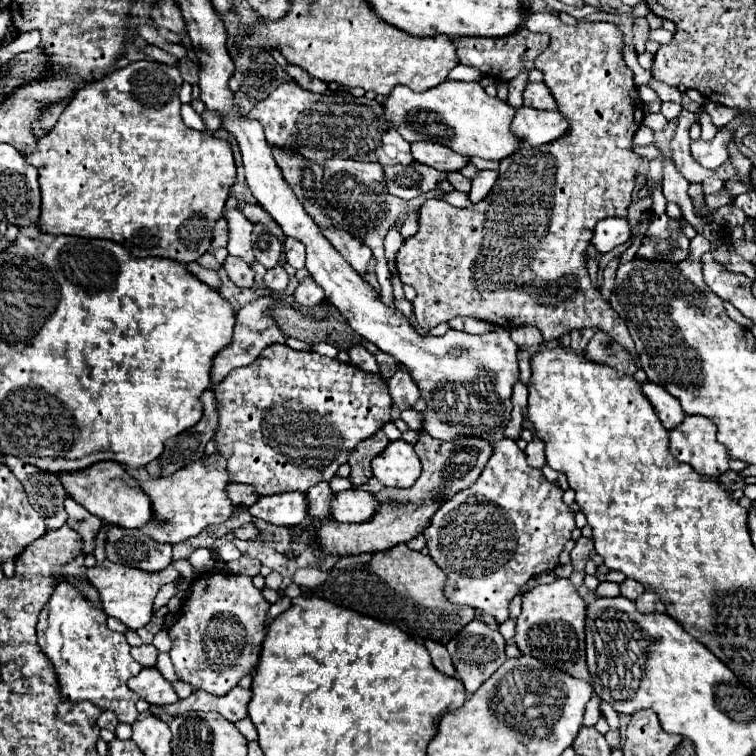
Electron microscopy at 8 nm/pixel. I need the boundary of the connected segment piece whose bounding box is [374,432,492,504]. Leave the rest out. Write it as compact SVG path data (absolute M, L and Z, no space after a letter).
M420 432L420 440L414 444L418 458L422 460L422 474L412 488L383 488L374 493L381 502L412 502L412 504L430 504L440 498L450 498L460 490L470 488L484 466L492 456L492 444L484 438L476 436L460 436L454 442L438 442L438 438L430 438L430 434Z

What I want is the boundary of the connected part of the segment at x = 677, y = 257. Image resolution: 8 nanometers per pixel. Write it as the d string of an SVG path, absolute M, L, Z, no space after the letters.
M656 186L652 194L652 220L648 224L648 234L640 244L636 258L660 260L660 262L682 262L688 256L688 244L682 230L682 220L672 220L666 214L666 204L662 196L662 186Z

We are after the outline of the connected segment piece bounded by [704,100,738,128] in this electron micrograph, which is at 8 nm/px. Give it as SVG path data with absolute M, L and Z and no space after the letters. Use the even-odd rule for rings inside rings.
M706 100L704 110L708 112L708 116L712 118L712 124L714 124L716 128L720 128L720 126L728 124L728 120L732 120L732 118L738 114L736 110L726 108L726 106L722 106L722 104L714 104L714 106L712 106L712 102L710 102L710 100Z

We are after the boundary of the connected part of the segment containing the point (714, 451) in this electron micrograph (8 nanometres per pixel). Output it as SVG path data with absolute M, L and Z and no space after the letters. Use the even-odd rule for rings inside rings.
M686 414L684 420L674 430L668 430L668 436L670 436L672 456L680 462L690 464L696 472L702 472L706 476L718 476L728 470L728 462L730 462L728 452L722 444L718 444L716 426L708 418L702 418L698 414L692 414L692 416Z

